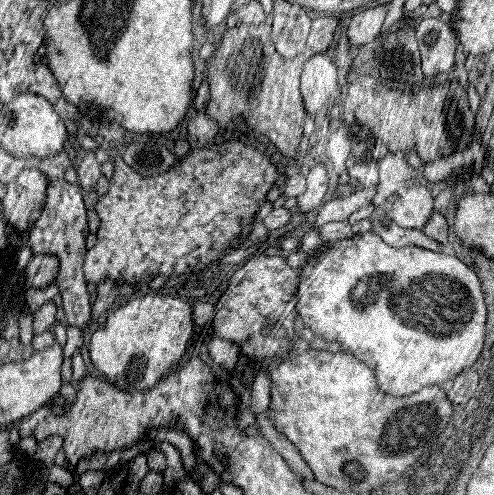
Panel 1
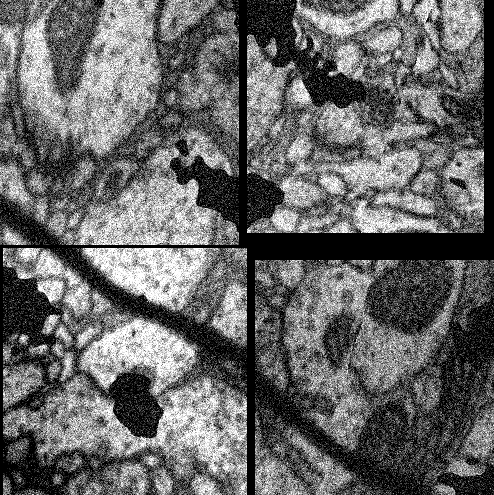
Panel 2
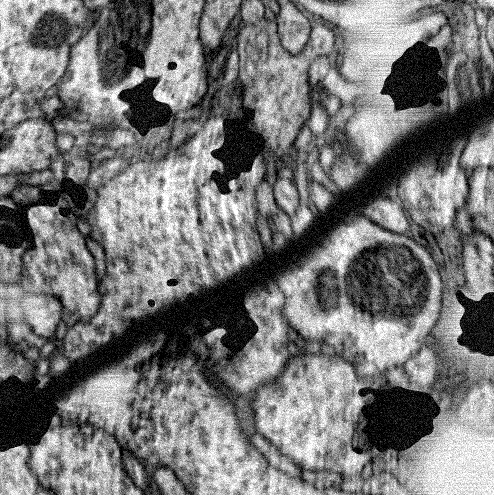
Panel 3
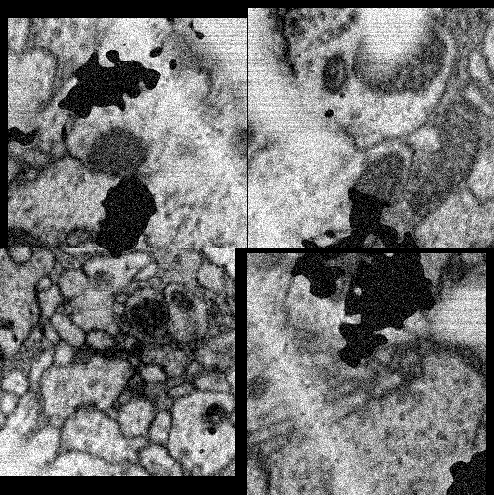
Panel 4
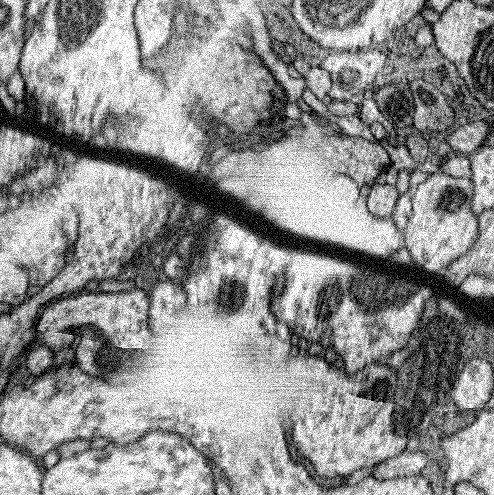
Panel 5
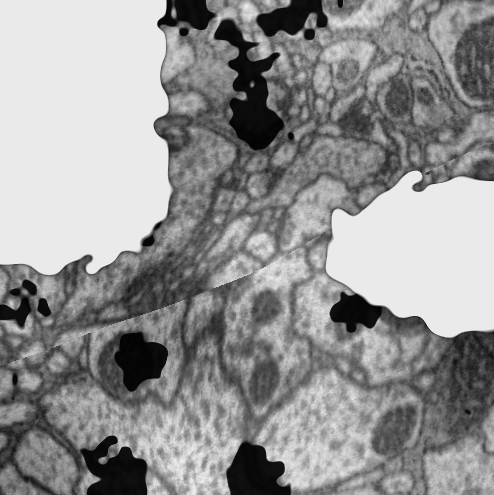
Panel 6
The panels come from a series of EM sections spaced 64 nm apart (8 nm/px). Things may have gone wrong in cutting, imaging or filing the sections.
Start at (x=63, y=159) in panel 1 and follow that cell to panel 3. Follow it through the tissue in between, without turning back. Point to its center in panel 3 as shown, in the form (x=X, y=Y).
(x=29, y=193)

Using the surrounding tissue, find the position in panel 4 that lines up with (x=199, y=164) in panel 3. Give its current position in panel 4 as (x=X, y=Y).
(x=427, y=396)

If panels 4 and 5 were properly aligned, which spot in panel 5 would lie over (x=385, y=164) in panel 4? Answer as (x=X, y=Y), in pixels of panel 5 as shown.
(x=376, y=386)

